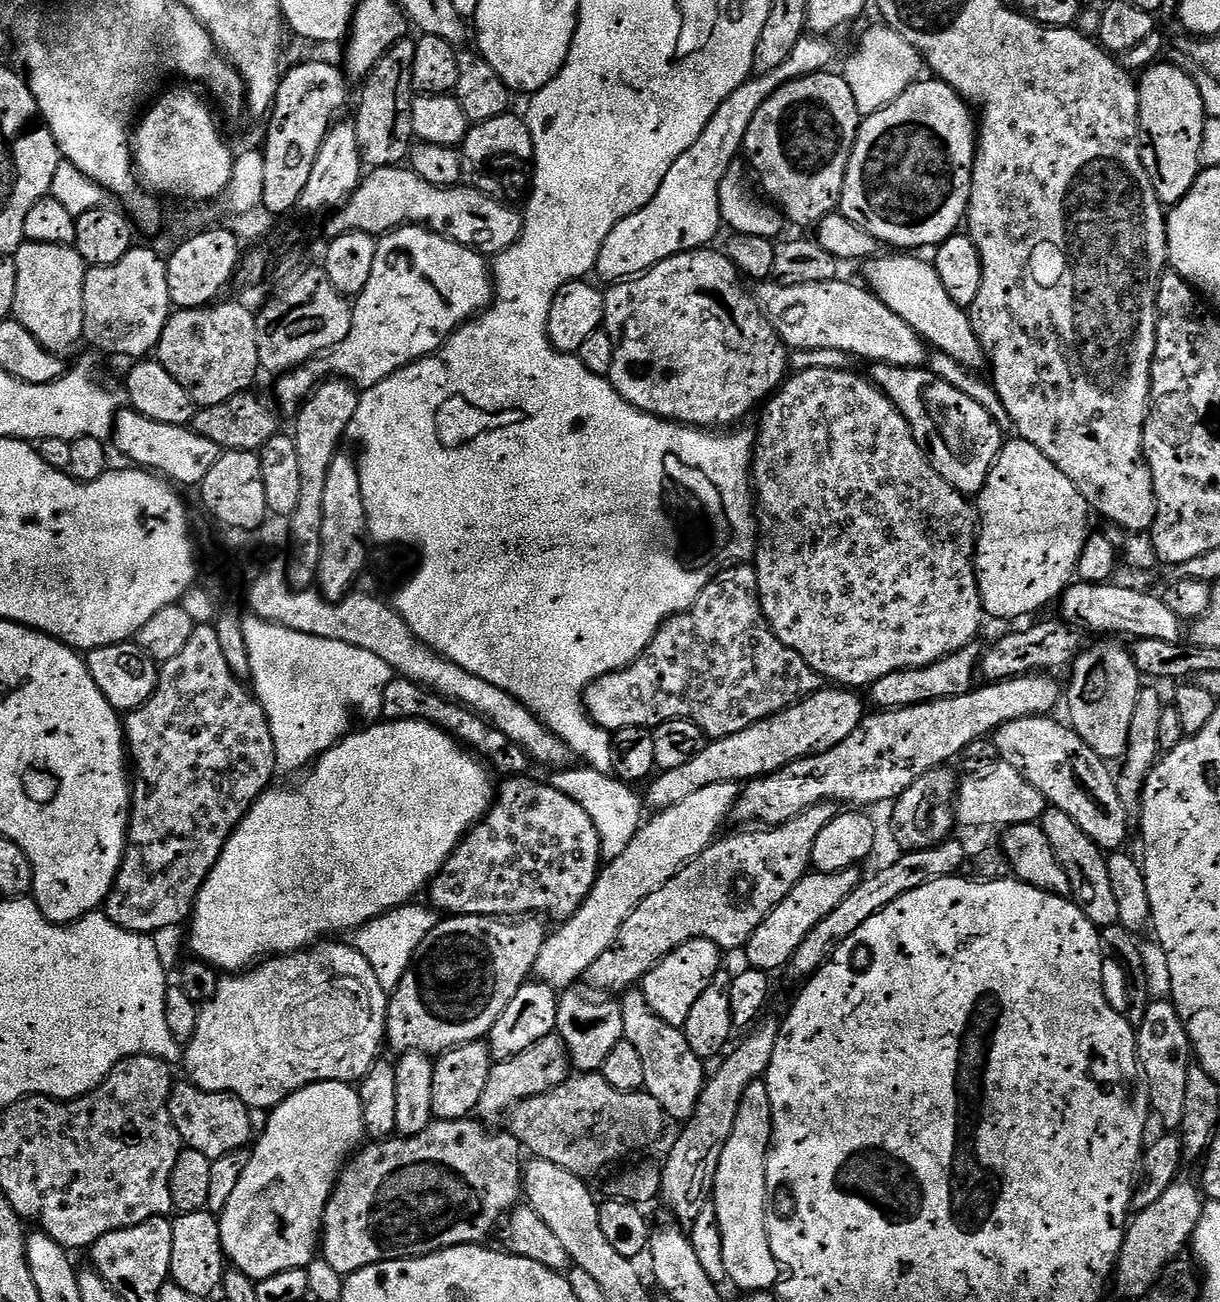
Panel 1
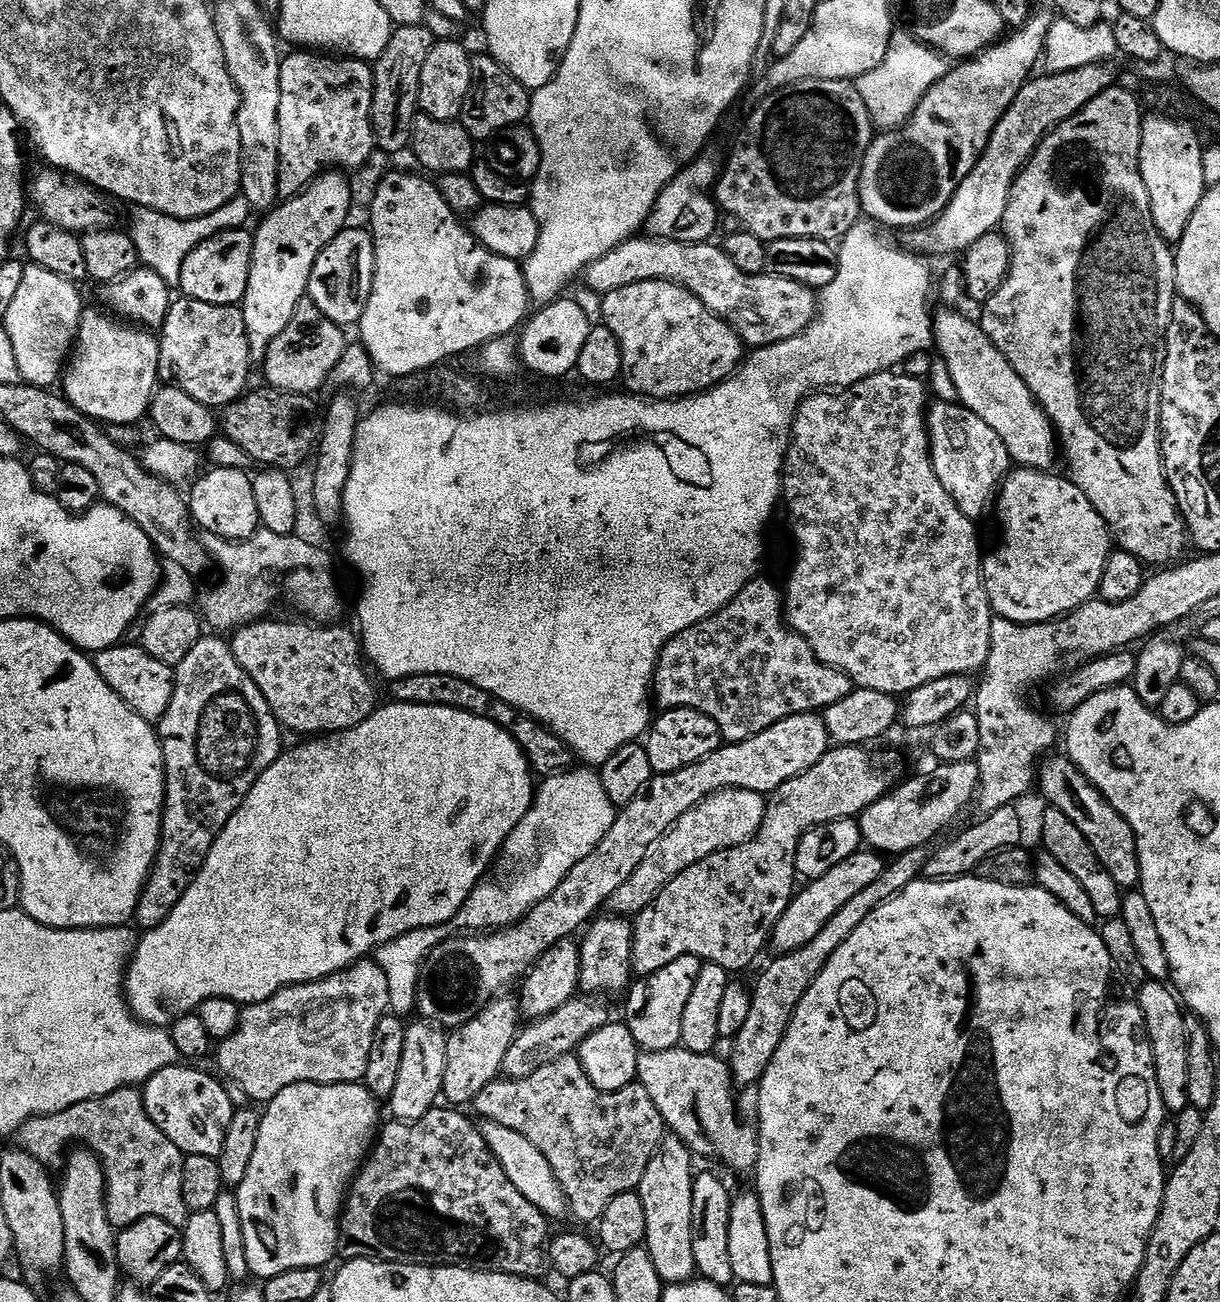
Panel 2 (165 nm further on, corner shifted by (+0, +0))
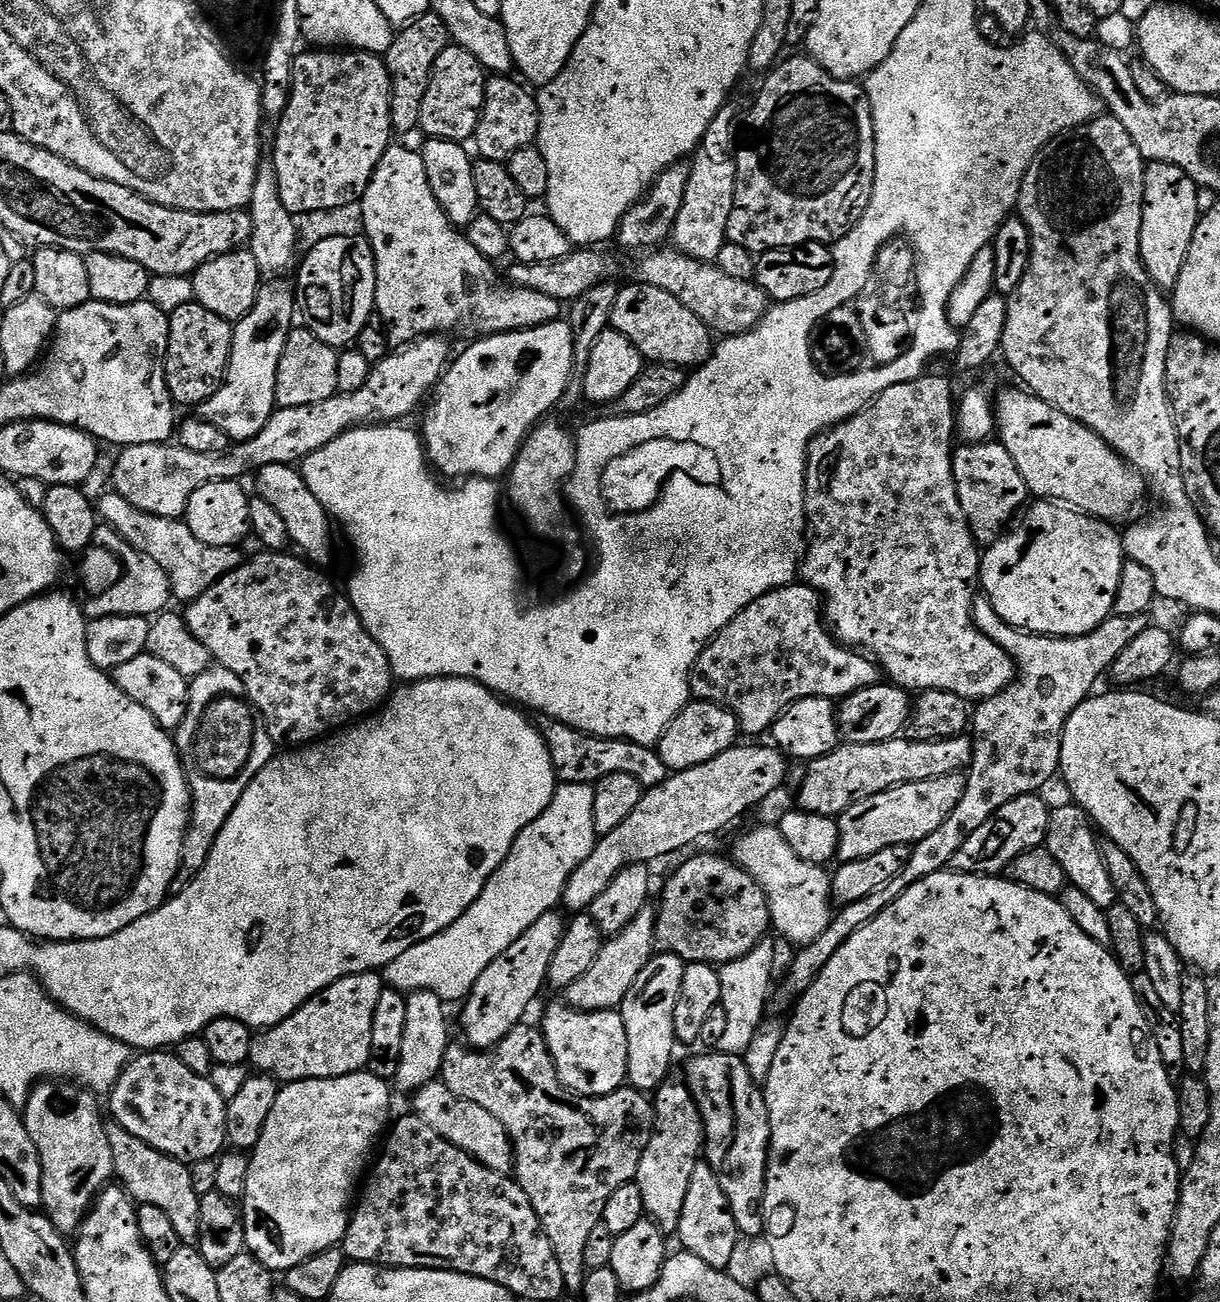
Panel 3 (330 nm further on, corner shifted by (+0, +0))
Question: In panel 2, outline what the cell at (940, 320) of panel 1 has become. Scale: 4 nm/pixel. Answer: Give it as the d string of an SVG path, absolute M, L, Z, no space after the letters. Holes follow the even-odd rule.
M941 310L934 316L935 351L940 351L948 376L956 387L955 399L969 408L986 426L991 426L1006 442L1012 464L1021 468L1037 468L1040 472L1055 469L1058 460L1058 437L1052 419L1030 394L1030 386L1018 378L1018 370L990 342L975 319L963 316L960 310Z

